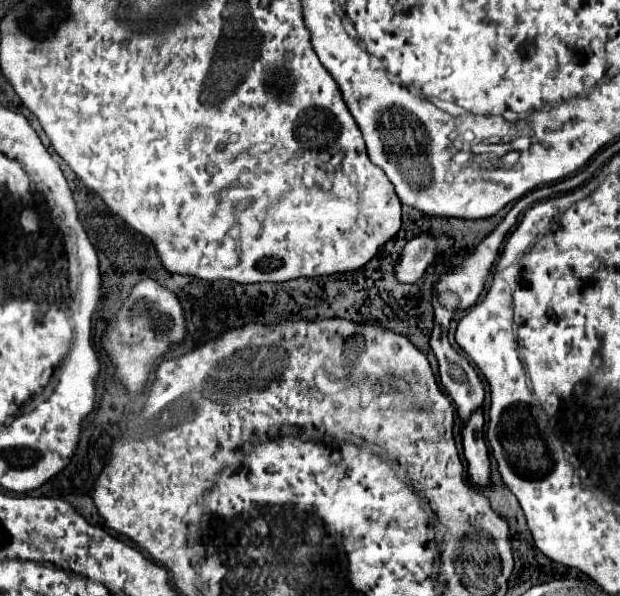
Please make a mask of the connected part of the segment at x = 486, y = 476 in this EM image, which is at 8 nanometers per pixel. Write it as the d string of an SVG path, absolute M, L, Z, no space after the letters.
M476 409L462 429L462 439L464 439L464 457L468 461L468 481L478 487L488 487L490 481L490 459L488 459L488 449L484 443L482 435L484 427L484 417L482 409Z

